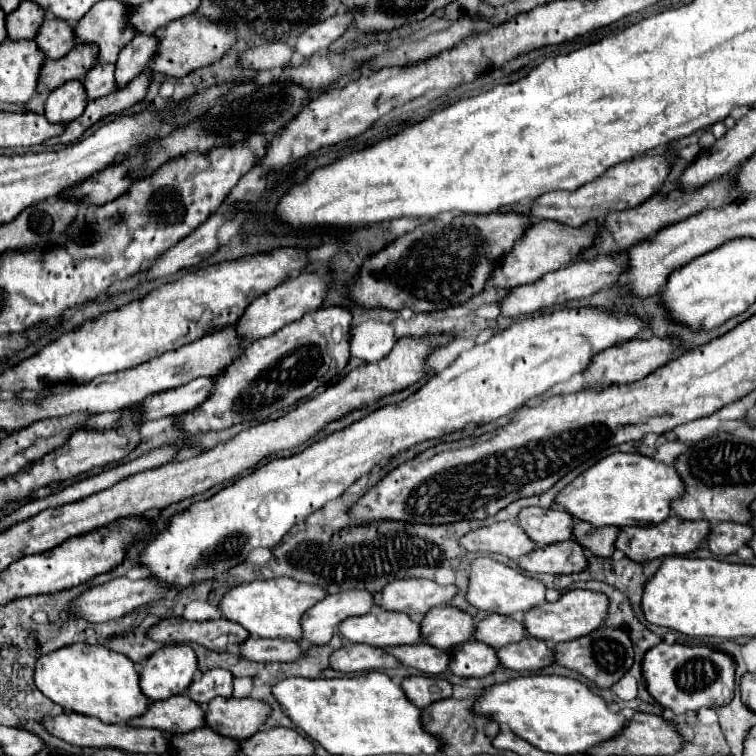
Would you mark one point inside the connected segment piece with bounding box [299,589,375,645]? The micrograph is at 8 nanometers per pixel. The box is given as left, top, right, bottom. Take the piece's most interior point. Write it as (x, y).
(319, 624)

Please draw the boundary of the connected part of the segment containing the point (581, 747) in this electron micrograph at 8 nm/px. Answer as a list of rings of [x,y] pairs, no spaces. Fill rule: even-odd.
[[[521,675],[485,689],[473,705],[475,715],[489,717],[511,729],[517,737],[547,753],[583,753],[625,727],[625,717],[609,711],[607,703],[581,681],[559,675]]]

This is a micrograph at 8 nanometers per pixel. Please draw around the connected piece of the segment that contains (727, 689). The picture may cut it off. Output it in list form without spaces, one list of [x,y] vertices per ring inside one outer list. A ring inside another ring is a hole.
[[[661,641],[643,655],[641,671],[647,683],[649,695],[663,707],[673,709],[675,713],[697,711],[701,707],[721,707],[731,701],[735,691],[735,663],[727,659],[721,651],[709,647],[691,647],[691,645],[667,645]]]

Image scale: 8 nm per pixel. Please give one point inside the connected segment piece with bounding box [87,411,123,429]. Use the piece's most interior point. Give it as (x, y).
(102, 420)

